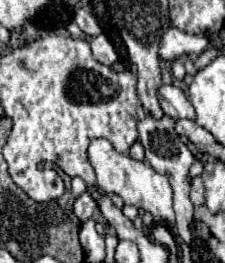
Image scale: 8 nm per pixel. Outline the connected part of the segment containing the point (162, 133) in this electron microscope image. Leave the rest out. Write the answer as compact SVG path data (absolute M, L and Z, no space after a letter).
M146 114L144 120L138 122L138 142L144 146L146 150L146 162L158 172L164 174L170 180L170 186L174 190L174 212L176 212L176 232L178 236L190 244L192 236L190 236L190 224L194 220L194 206L188 198L188 190L190 190L190 180L188 180L188 168L194 162L192 152L188 150L188 146L178 138L178 134L174 132L172 126L172 118L162 116L162 118L154 118L152 114Z

